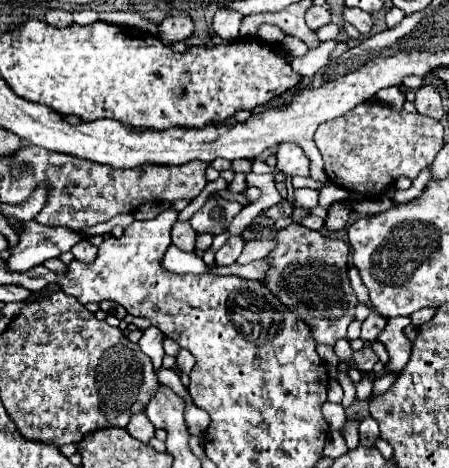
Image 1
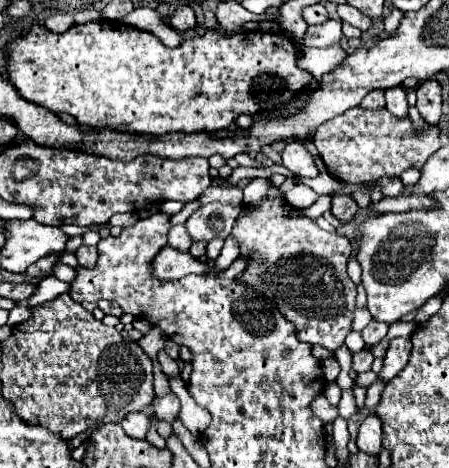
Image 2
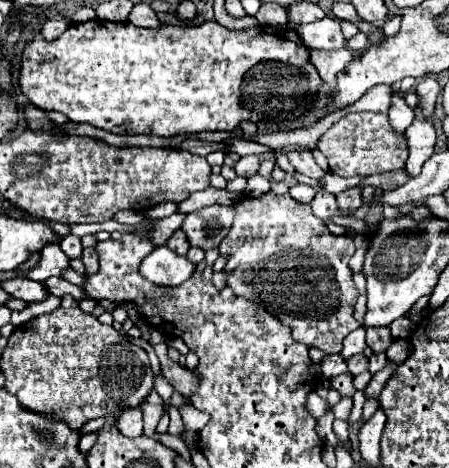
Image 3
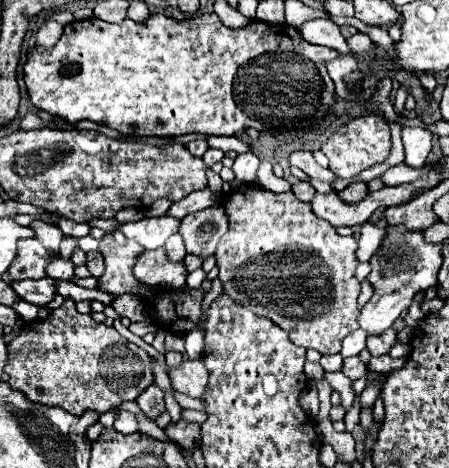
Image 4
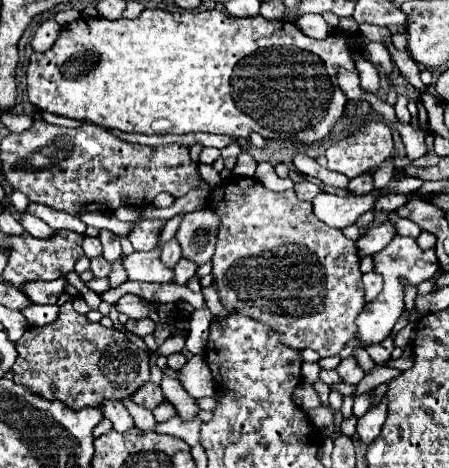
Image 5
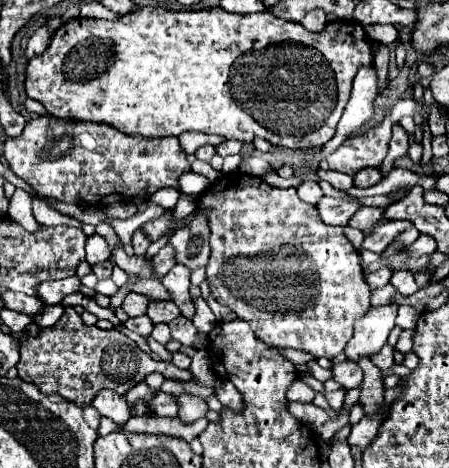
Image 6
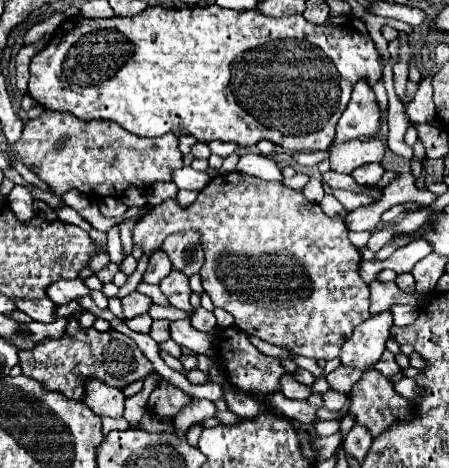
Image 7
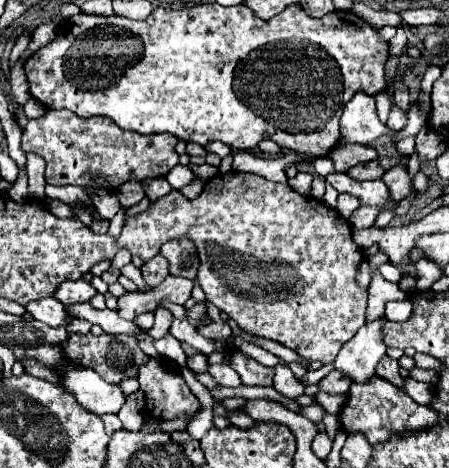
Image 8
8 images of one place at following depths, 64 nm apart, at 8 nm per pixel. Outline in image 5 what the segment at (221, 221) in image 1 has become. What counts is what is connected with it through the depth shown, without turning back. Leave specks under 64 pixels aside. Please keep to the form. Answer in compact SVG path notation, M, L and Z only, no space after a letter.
M210 208L184 214L176 240L182 246L182 254L188 260L194 260L198 266L212 260L216 238L218 238L220 218Z

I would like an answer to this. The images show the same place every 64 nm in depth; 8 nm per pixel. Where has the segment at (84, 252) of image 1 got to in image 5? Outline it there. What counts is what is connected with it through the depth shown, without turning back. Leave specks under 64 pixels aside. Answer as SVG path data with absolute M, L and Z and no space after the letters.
M94 256L90 258L90 270L96 278L106 278L110 272L110 264L104 260L104 256Z

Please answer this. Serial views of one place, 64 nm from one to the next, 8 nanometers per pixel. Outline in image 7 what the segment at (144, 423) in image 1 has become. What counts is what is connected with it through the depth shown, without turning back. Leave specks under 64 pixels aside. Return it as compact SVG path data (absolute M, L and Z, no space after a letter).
M90 380L86 384L86 398L84 404L88 404L98 416L110 416L110 418L122 418L124 414L124 394L118 388L106 386L100 380Z

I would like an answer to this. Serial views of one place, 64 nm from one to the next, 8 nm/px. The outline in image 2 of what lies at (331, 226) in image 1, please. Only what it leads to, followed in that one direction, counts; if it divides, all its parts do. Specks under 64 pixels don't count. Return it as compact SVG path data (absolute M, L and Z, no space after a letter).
M334 196L332 198L332 214L338 222L346 224L356 212L358 212L358 206L352 200L352 196Z

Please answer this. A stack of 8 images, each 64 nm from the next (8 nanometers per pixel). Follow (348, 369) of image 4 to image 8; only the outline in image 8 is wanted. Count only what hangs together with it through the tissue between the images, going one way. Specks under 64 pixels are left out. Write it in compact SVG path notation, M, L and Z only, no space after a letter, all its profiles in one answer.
M332 370L320 382L320 388L322 388L322 392L328 392L328 394L346 394L348 388L350 388L350 384L352 384L352 380L348 380L348 376L344 376L344 372Z

